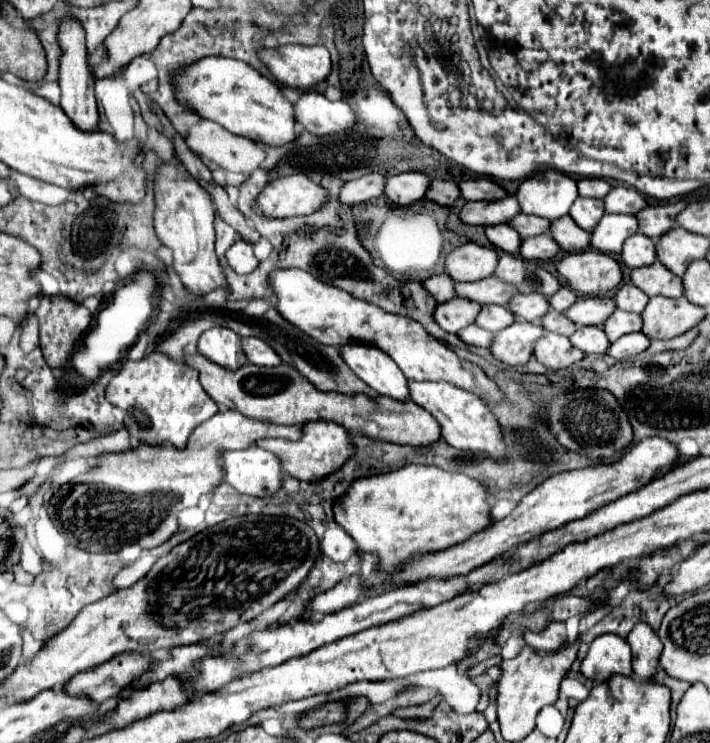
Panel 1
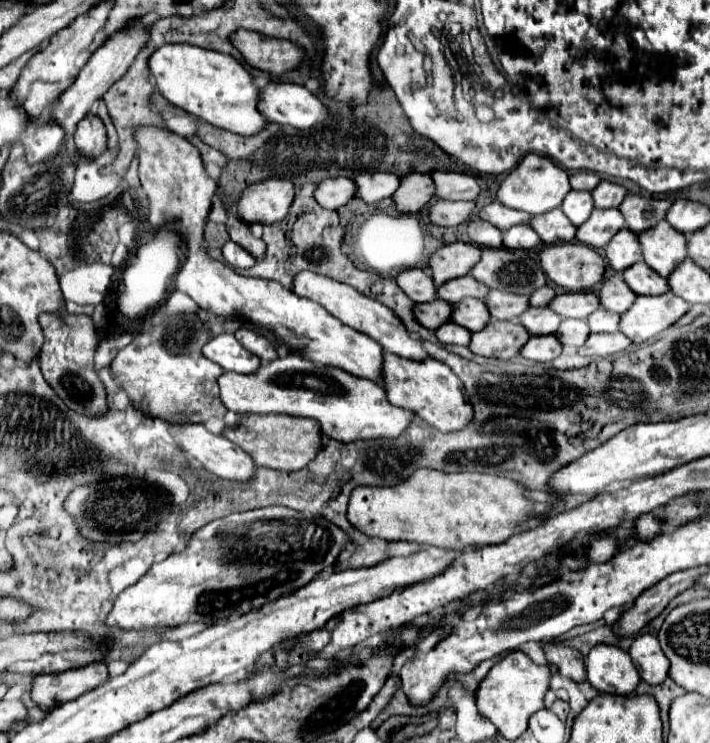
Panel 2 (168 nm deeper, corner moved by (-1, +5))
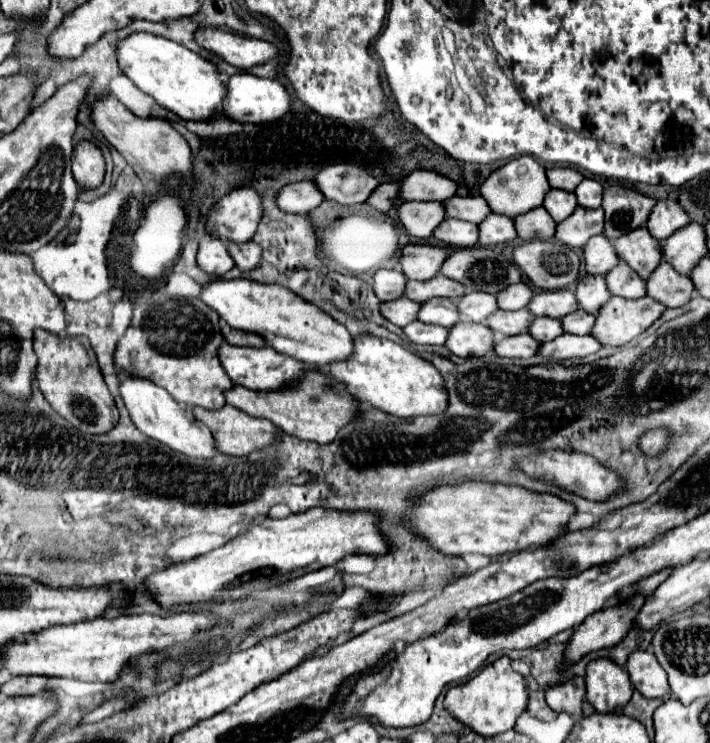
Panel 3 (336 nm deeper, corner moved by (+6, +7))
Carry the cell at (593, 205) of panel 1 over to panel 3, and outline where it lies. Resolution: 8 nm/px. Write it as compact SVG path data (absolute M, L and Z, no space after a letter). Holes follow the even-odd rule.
M548 190L546 196L544 196L542 206L548 210L548 214L554 218L554 222L562 222L574 212L574 208L578 204L576 204L576 198L572 196L572 192Z

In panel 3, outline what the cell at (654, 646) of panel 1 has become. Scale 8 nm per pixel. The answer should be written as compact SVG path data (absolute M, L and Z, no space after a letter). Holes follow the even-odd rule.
M636 650L626 664L632 686L644 698L664 698L670 692L666 672L656 664L656 656L652 652Z

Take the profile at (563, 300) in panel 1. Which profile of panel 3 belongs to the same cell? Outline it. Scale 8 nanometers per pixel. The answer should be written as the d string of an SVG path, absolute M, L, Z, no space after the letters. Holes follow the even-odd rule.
M524 282L508 284L508 288L502 288L496 294L496 302L500 310L522 310L530 298L532 298L532 290Z

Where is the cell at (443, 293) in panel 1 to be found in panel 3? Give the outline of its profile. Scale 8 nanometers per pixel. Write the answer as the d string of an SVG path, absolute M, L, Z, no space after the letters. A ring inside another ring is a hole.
M376 270L374 274L374 294L378 296L378 300L386 302L386 300L396 300L404 294L404 284L406 284L406 278L400 270Z

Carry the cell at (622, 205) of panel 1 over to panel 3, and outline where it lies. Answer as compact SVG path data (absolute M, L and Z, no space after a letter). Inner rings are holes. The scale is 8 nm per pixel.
M584 178L576 190L576 200L578 200L578 206L584 206L584 208L600 208L600 200L602 200L602 184L592 180L592 178Z

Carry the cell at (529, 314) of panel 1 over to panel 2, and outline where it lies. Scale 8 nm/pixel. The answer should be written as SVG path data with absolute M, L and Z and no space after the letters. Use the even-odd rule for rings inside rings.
M491 290L489 296L485 298L491 318L493 320L513 320L519 314L523 314L529 308L529 298L521 294L503 294L501 290Z

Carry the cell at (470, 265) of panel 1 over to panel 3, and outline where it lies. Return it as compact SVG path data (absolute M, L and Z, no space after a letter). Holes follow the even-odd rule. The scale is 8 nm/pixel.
M406 244L402 248L400 266L408 280L430 280L438 274L440 264L446 260L446 248L430 244Z

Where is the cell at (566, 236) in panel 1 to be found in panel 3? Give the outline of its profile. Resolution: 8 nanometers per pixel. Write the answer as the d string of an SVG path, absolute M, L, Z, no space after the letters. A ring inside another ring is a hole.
M542 206L522 216L516 216L514 226L520 240L552 240L556 230L556 222Z

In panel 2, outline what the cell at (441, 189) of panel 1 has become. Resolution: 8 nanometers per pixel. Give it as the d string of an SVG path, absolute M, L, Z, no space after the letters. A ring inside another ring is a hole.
M413 172L401 178L399 192L393 194L395 206L403 214L419 212L435 196L435 182L429 174Z

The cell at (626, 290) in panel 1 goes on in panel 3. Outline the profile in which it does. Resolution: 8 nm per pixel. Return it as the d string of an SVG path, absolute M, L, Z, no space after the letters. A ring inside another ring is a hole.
M590 274L582 276L576 282L574 294L578 300L578 308L590 314L598 312L598 308L612 296L604 284L604 276L590 276Z

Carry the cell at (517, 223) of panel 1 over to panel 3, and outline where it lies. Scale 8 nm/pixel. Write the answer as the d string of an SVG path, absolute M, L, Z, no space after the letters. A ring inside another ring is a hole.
M454 196L444 202L446 216L448 218L458 218L458 220L468 220L474 224L480 224L484 216L488 216L490 208L482 196Z

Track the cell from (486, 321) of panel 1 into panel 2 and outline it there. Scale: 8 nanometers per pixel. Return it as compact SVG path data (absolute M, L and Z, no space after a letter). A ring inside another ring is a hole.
M463 298L463 302L455 304L451 322L467 326L471 332L475 332L475 330L483 330L483 326L487 326L489 318L491 318L489 308L487 308L487 304L483 300Z

